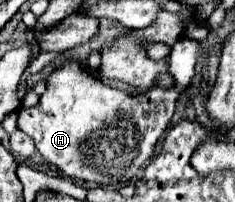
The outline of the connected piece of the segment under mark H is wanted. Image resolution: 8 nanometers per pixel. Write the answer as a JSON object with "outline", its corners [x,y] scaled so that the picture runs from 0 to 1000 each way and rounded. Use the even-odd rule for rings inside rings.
{"outline":[[[770,188],[732,233],[723,267],[723,361],[740,381],[745,421],[715,441],[638,446],[596,475],[587,465],[553,475],[519,446],[468,436],[443,406],[426,406],[409,376],[391,376],[349,307],[289,297],[196,376],[196,446],[170,475],[162,515],[136,535],[94,535],[77,554],[77,634],[119,673],[136,673],[187,792],[230,812],[289,881],[357,891],[383,911],[434,911],[434,921],[562,891],[621,822],[613,802],[638,802],[672,683],[698,663],[698,644],[732,594],[740,515],[757,475],[809,426],[830,371],[830,322],[860,272],[864,248],[838,203]]]}

